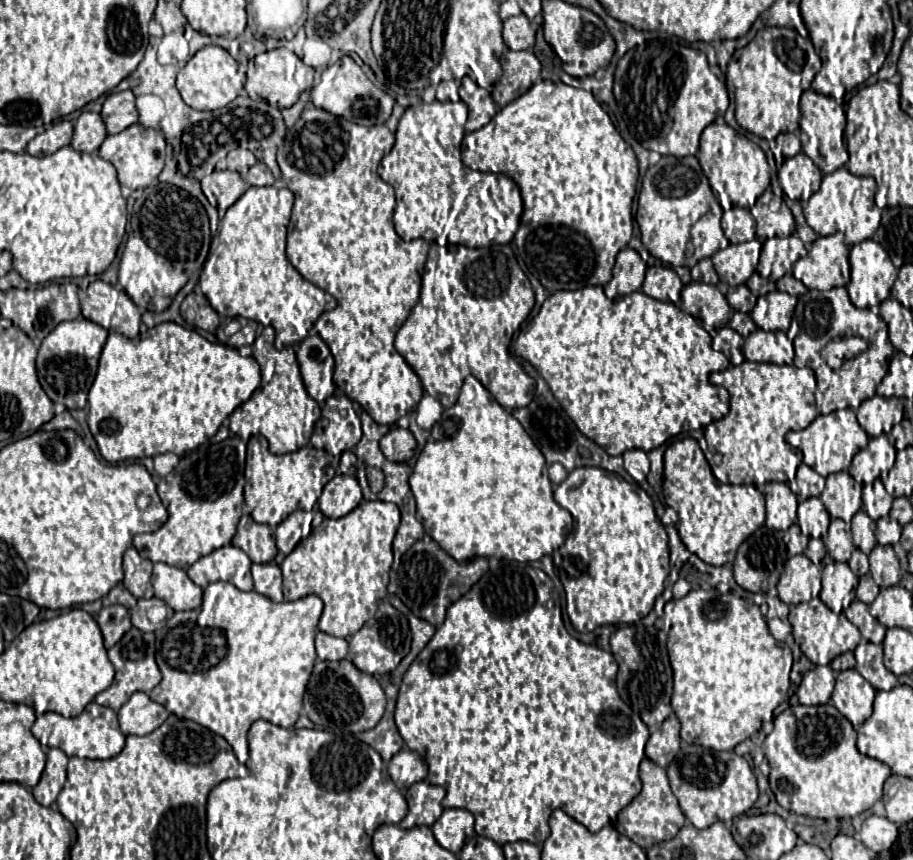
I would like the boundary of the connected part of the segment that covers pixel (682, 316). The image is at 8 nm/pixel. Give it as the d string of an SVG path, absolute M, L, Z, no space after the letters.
M586 286L586 288L580 288L580 290L558 290L554 292L552 296L546 298L546 302L542 304L540 312L534 316L534 320L528 324L526 332L522 332L516 342L514 342L514 354L516 356L522 356L524 360L528 360L538 372L540 376L546 380L546 384L550 386L554 398L560 402L560 406L564 408L564 412L574 420L574 424L578 426L578 430L594 440L598 446L602 446L610 456L618 456L618 454L624 454L626 450L632 450L632 448L640 448L644 452L650 452L658 446L662 446L668 438L674 438L678 436L680 432L684 430L698 430L698 428L706 428L710 422L716 422L720 418L724 418L730 410L730 404L728 404L728 392L724 388L718 388L714 384L710 384L710 374L716 372L716 370L724 370L730 366L730 360L722 354L722 352L716 352L712 348L712 338L710 334L686 312L682 312L680 308L676 308L674 304L670 302L660 302L660 300L654 300L650 296L646 296L644 292L632 292L628 296L620 296L620 298L606 298L604 294L604 288L602 286Z

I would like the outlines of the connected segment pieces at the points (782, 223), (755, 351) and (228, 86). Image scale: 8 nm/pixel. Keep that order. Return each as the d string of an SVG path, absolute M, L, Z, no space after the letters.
M770 188L750 209L756 221L756 236L766 238L786 238L794 232L794 216L786 206L782 192Z
M752 332L744 342L744 356L750 362L792 364L794 346L784 332Z
M204 46L198 50L188 64L180 70L176 88L182 94L184 102L194 110L218 110L230 104L244 88L246 76L240 72L238 62L220 46Z

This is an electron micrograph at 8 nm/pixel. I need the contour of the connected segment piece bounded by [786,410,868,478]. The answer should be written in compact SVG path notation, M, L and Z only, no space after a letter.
M838 410L828 416L818 416L800 436L800 431L790 431L786 435L786 441L793 447L799 448L804 454L804 464L814 468L820 476L828 476L834 472L842 472L850 466L856 452L860 452L868 444L868 434L862 430L856 414L852 410Z

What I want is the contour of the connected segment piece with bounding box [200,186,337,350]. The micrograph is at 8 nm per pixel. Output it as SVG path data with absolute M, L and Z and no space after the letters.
M252 186L242 198L238 198L219 222L218 233L213 237L204 270L200 274L200 288L208 298L210 306L222 318L250 318L262 326L272 326L276 330L276 348L282 350L306 338L308 330L314 326L322 312L337 306L337 301L312 282L304 280L298 270L286 258L286 226L290 222L294 206L294 194L288 188L274 186Z

